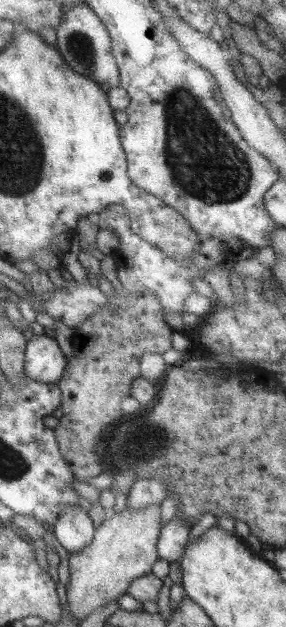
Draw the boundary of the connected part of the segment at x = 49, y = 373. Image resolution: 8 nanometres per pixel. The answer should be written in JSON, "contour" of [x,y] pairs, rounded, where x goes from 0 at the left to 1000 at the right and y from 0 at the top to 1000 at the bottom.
{"contour":[[[161,533],[119,534],[91,549],[84,596],[108,606],[164,614],[199,612],[220,601],[234,577],[192,539]]]}

